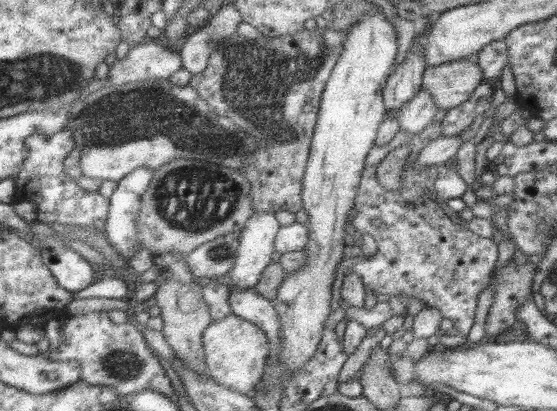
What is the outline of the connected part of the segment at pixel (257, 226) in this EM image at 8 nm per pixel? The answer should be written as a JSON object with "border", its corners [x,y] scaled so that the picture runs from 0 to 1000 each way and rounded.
{"border":[[[494,516],[458,518],[434,562],[431,618],[415,659],[417,693],[427,703],[461,698],[478,655],[492,637],[496,586],[508,550]]]}

